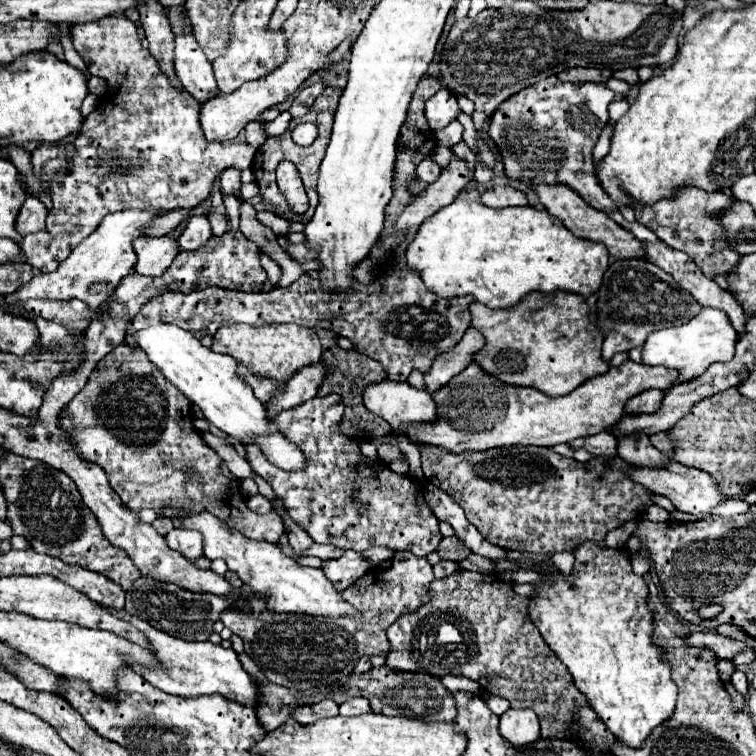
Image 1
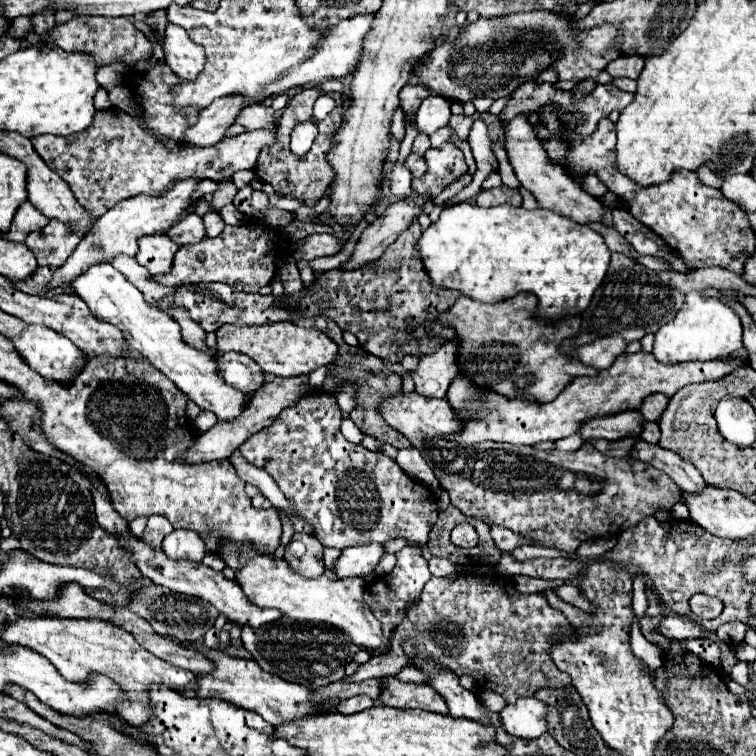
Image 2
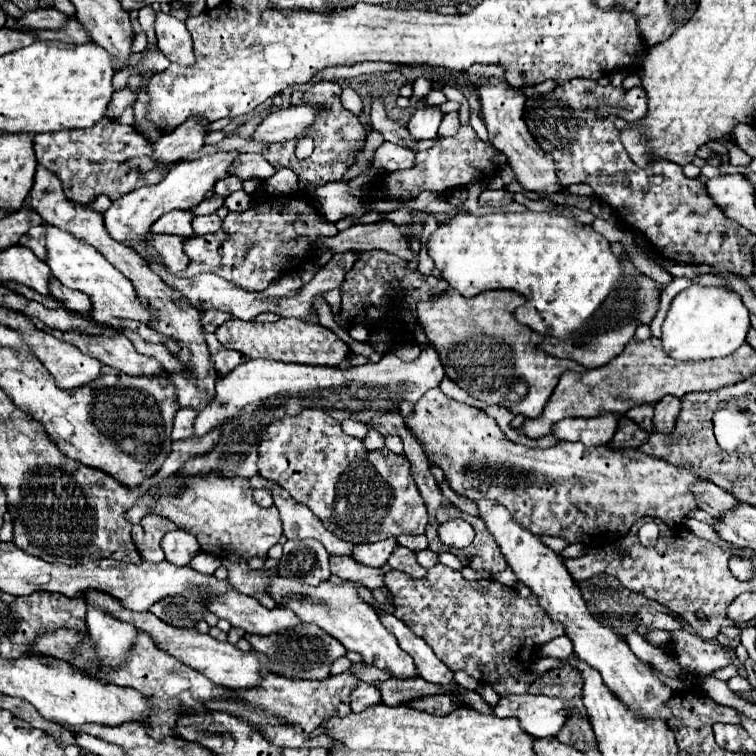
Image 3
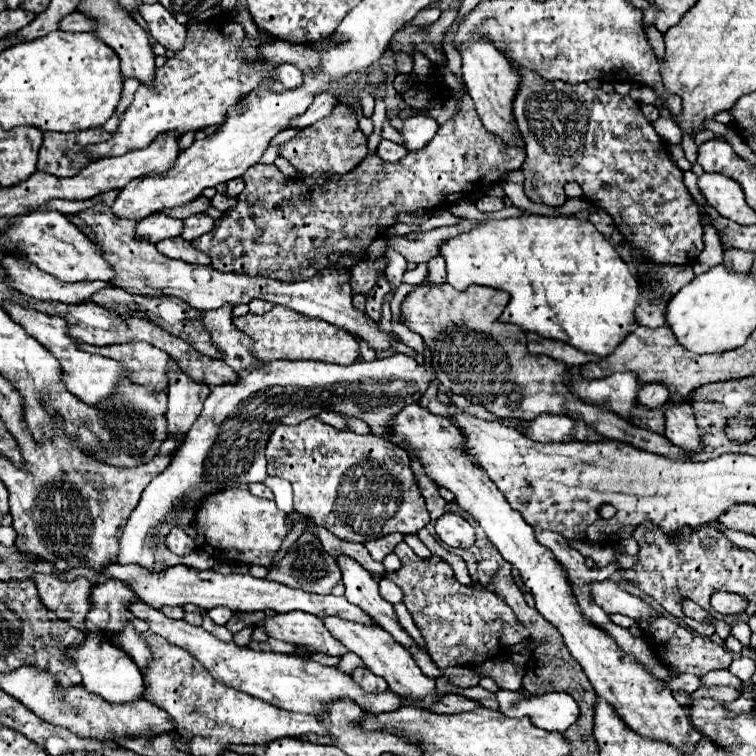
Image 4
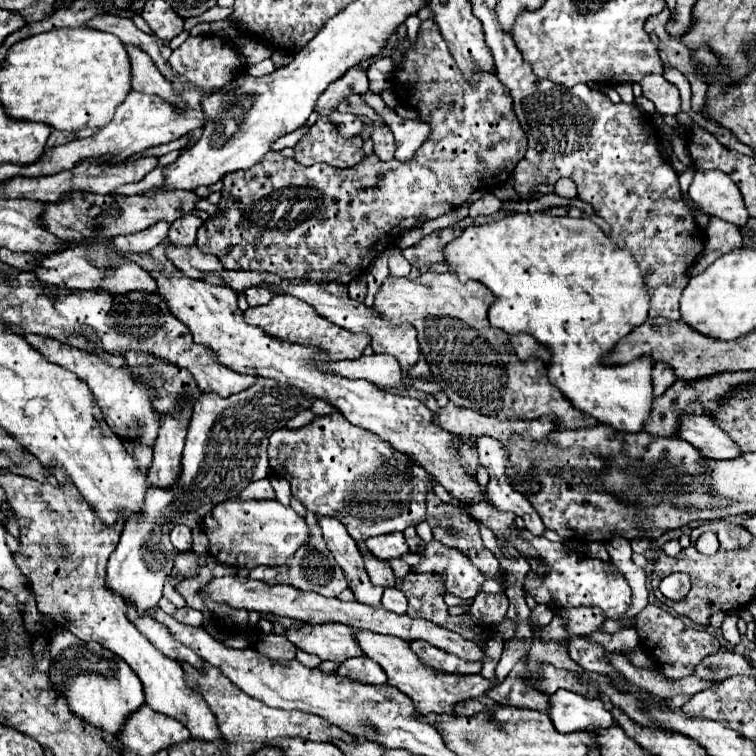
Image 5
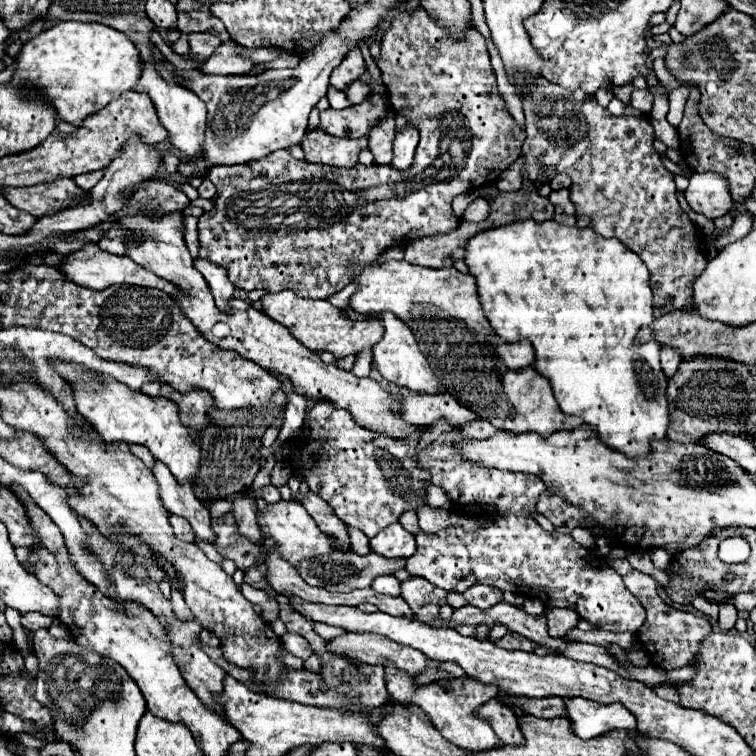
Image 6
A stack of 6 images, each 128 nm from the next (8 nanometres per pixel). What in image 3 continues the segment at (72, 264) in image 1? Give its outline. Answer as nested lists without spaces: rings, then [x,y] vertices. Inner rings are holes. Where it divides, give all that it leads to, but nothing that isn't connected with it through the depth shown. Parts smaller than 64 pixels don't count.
[[[218,152],[214,156],[204,156],[194,162],[174,164],[172,172],[168,172],[168,176],[164,176],[164,180],[160,180],[158,184],[132,190],[126,196],[112,202],[112,206],[104,212],[104,226],[106,226],[108,234],[124,246],[134,246],[136,242],[142,242],[150,234],[150,226],[162,214],[172,212],[174,208],[176,210],[190,210],[192,206],[200,204],[204,200],[206,192],[214,190],[216,180],[228,176],[226,170],[232,166],[232,162],[238,156],[240,156],[238,152]]]

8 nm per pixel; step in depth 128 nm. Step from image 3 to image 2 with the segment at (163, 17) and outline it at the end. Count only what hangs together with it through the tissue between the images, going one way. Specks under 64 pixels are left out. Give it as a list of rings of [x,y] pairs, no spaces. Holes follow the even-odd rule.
[[[168,24],[166,28],[164,54],[166,54],[166,64],[172,68],[172,72],[188,82],[196,80],[206,64],[204,48],[192,42],[188,32],[184,32],[184,28],[174,24]]]

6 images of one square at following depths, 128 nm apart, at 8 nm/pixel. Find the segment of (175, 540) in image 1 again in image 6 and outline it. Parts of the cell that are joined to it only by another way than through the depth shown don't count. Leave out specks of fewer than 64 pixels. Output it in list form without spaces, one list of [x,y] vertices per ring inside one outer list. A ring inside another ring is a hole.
[[[172,514],[172,516],[170,516],[170,526],[172,526],[175,535],[179,539],[189,543],[195,542],[195,534],[192,526],[188,524],[188,520],[186,520],[186,518]]]

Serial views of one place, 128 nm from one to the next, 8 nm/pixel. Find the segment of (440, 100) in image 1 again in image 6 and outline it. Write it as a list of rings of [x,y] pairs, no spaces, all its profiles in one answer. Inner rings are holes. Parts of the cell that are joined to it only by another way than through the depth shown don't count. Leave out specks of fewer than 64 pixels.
[[[352,84],[352,88],[348,88],[346,96],[350,98],[352,104],[360,104],[360,100],[368,98],[370,92],[372,92],[372,88],[368,84]],[[406,124],[396,132],[394,138],[394,158],[392,166],[398,170],[406,170],[412,166],[414,160],[414,150],[418,146],[418,130],[412,124]]]

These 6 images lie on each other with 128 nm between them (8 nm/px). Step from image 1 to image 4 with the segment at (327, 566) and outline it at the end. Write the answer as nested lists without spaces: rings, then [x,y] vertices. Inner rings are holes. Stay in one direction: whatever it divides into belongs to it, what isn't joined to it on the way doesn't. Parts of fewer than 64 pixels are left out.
[[[388,534],[388,536],[382,536],[378,540],[368,540],[364,546],[368,548],[370,556],[378,562],[382,562],[390,552],[394,552],[396,544],[400,544],[404,540],[402,534]]]

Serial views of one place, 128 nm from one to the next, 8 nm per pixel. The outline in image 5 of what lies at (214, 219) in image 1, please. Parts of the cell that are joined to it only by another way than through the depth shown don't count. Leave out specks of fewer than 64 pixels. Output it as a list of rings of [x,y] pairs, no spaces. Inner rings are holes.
[[[194,214],[182,216],[178,222],[172,222],[168,240],[172,240],[172,244],[180,244],[180,246],[196,244],[196,232],[202,224],[204,224],[202,218],[194,216]]]

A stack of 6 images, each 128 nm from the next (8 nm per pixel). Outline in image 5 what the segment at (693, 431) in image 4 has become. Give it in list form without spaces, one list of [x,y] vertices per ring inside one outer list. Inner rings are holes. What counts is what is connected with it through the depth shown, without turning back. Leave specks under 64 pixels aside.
[[[680,416],[676,436],[690,442],[704,458],[728,460],[742,454],[736,444],[732,444],[728,434],[720,432],[720,428],[714,428],[708,416]]]

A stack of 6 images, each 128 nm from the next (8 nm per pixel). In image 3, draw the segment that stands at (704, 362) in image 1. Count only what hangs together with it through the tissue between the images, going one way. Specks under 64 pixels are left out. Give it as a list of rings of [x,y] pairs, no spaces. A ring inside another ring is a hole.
[[[692,284],[670,304],[662,326],[662,348],[674,360],[708,360],[722,358],[738,350],[746,342],[750,328],[750,312],[736,292]]]

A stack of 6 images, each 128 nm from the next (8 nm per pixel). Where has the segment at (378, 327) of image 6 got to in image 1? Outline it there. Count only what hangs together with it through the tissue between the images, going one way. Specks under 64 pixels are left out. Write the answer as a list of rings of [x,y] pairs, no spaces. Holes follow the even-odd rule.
[[[232,324],[222,326],[214,334],[212,352],[228,354],[236,362],[244,364],[254,376],[260,378],[274,378],[280,382],[286,382],[292,378],[294,372],[298,372],[304,366],[316,364],[322,358],[322,344],[312,328],[296,326],[296,324],[278,324],[278,326],[246,326],[246,324]]]

